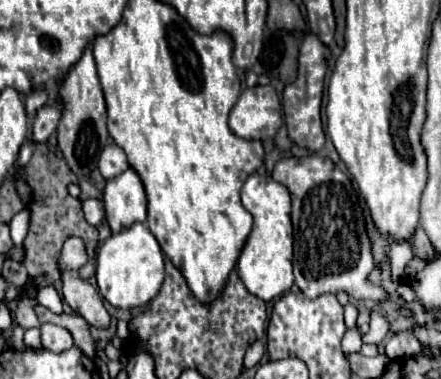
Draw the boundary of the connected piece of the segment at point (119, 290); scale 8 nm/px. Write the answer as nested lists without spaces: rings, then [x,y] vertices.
[[[135,223],[129,229],[113,233],[97,253],[97,287],[99,293],[119,309],[135,309],[147,305],[161,289],[165,279],[165,257],[155,235],[143,225]]]

